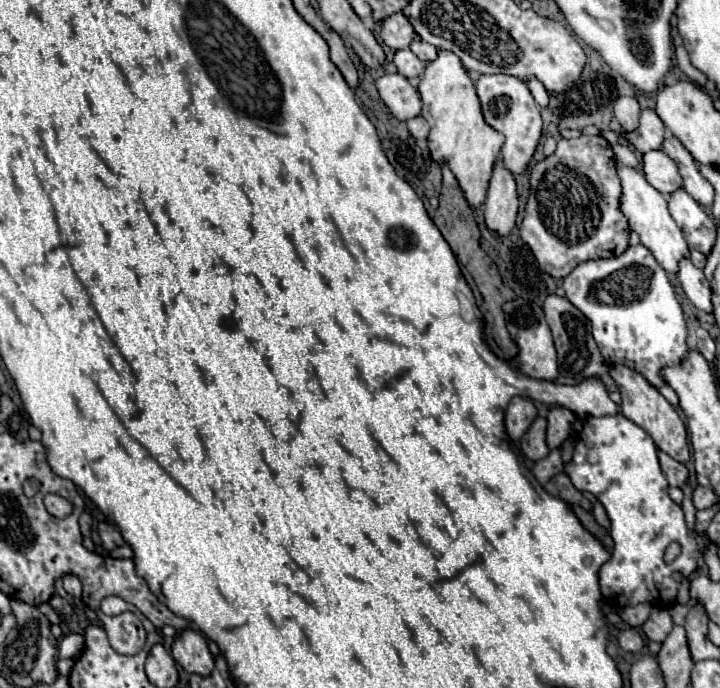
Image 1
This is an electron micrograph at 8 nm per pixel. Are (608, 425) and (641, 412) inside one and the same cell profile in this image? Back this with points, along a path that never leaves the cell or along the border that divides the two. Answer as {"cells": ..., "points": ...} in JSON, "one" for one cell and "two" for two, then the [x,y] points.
{"cells":"two","points":[[620,413],[625,418],[631,420],[631,422],[637,424],[637,426],[643,428],[653,439],[653,442],[655,442],[658,451]]}

